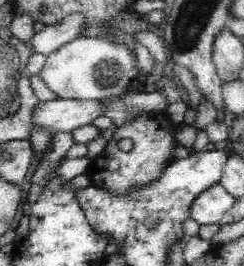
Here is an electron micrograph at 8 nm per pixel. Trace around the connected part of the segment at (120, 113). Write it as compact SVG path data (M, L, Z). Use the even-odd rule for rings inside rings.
M137 62L134 66L134 77L128 82L126 89L119 94L102 98L102 115L112 121L110 126L112 134L102 153L93 158L92 165L87 168L86 173L90 178L91 185L97 186L97 189L103 189L105 193L115 195L115 197L124 195L127 197L128 193L133 193L138 189L147 189L153 182L157 182L161 178L161 174L165 172L165 168L175 161L171 150L175 150L175 146L179 145L177 130L184 123L175 123L165 110L147 111L141 109L136 113L127 111L125 96L127 94L143 94L144 92L139 87L143 86L145 78L143 68ZM121 138L133 140L133 147L128 152L121 151L117 147L117 141Z

